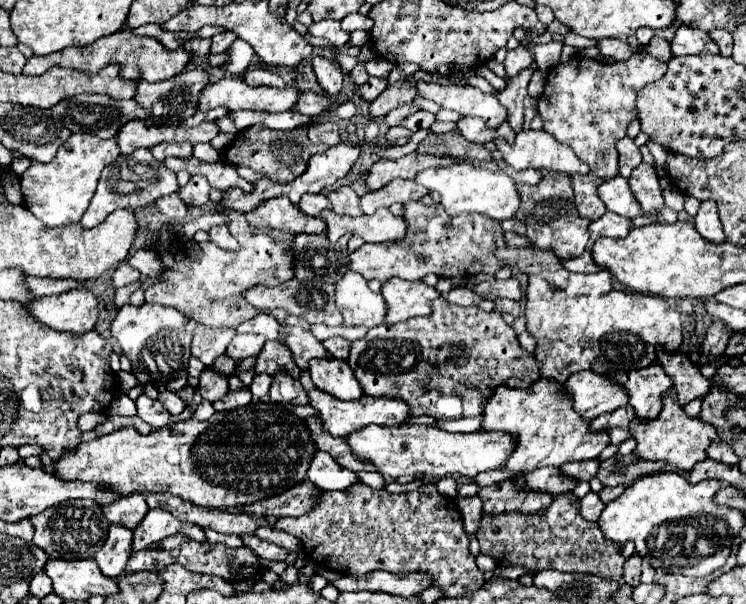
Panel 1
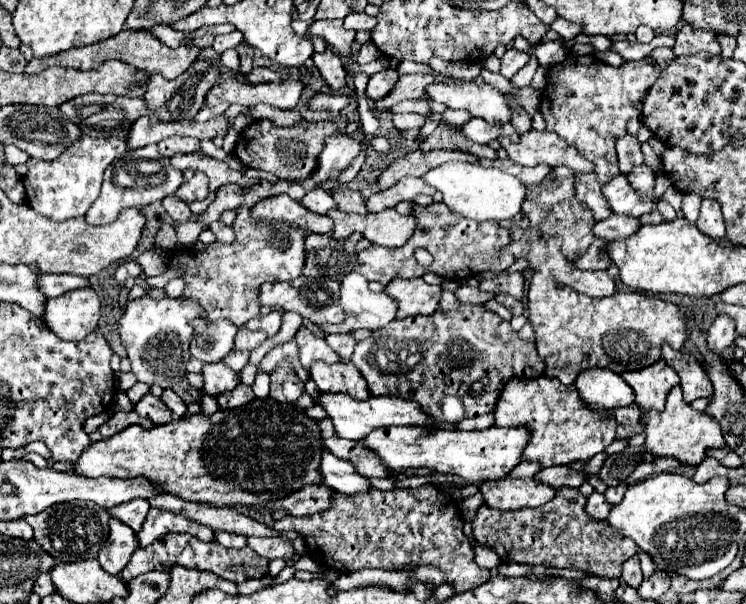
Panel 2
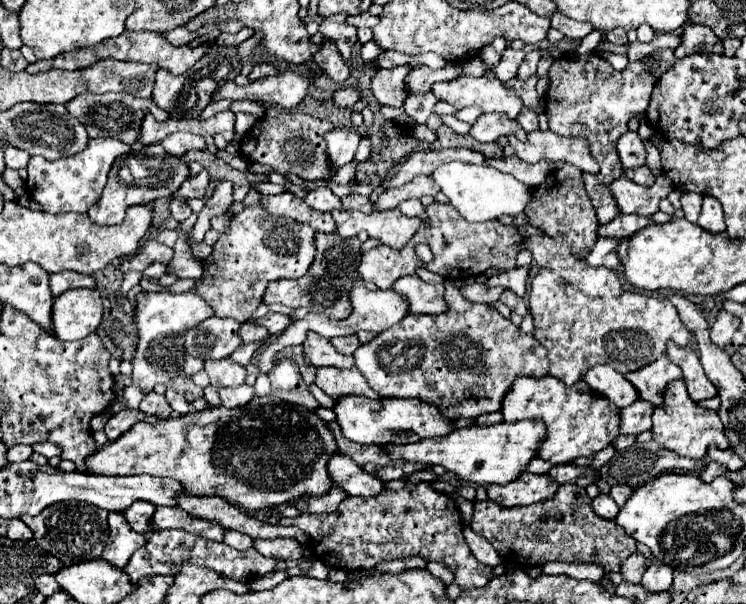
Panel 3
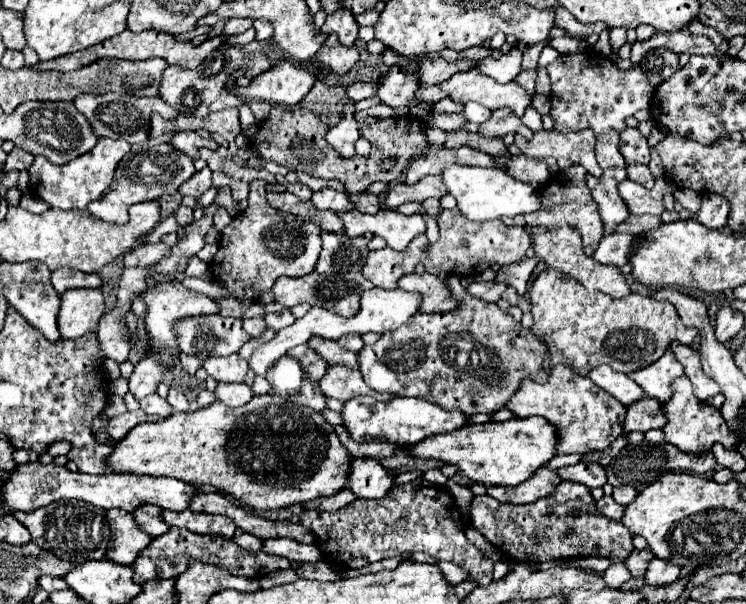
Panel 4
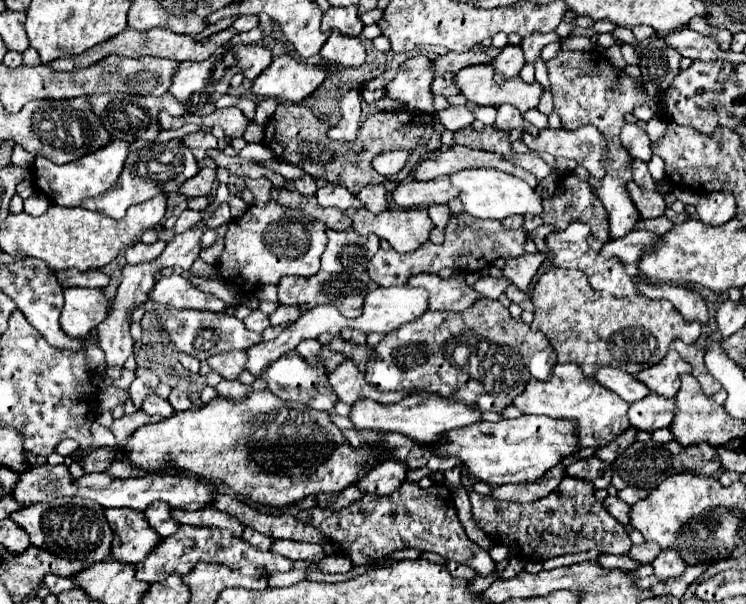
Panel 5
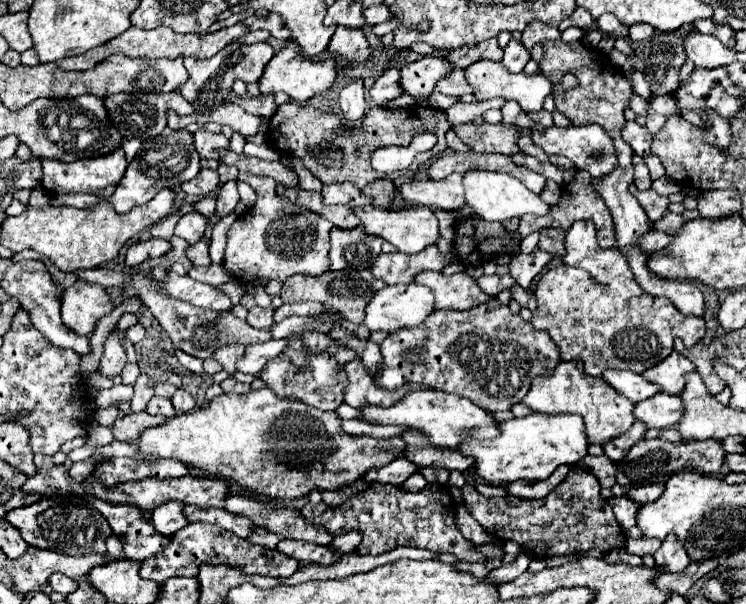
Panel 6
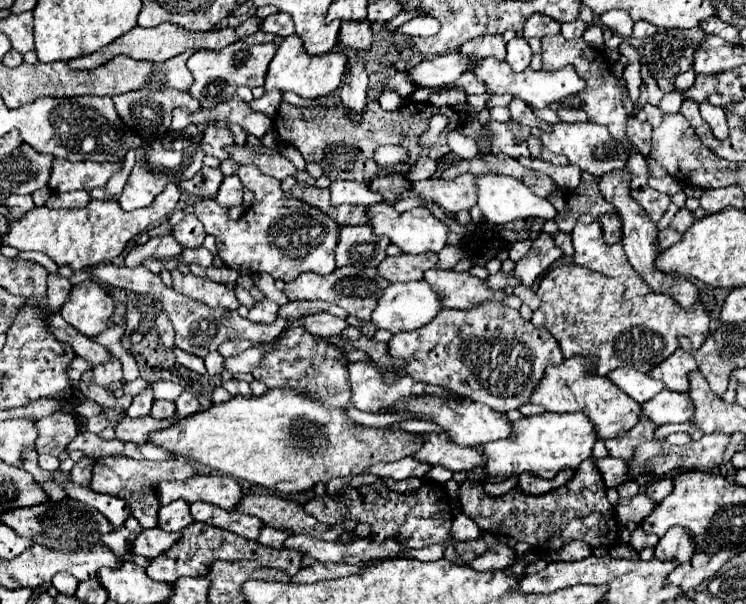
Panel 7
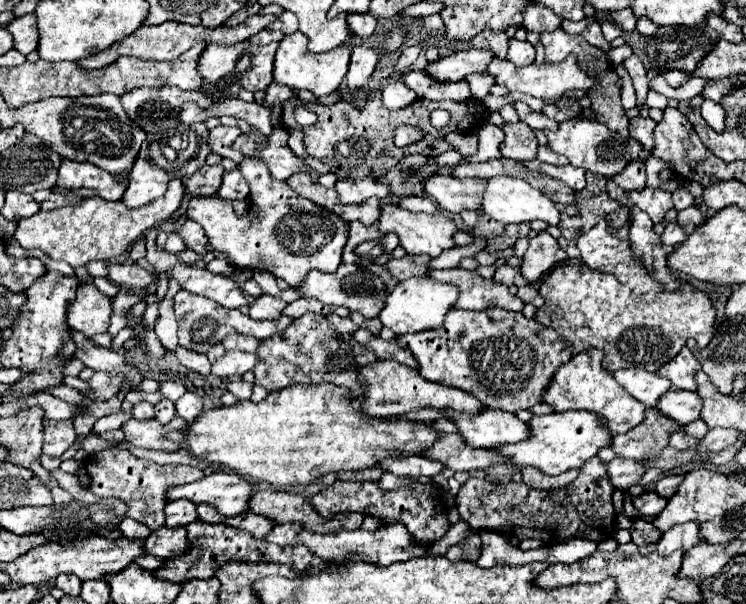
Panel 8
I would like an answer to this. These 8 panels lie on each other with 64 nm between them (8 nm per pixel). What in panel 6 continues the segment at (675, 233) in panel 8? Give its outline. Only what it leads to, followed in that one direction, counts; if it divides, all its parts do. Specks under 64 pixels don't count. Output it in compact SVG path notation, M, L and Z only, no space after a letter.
M650 232L650 234L644 236L644 240L642 240L642 248L648 250L648 252L658 252L658 250L662 250L664 246L670 244L672 236L674 236L674 234L666 234L666 232Z

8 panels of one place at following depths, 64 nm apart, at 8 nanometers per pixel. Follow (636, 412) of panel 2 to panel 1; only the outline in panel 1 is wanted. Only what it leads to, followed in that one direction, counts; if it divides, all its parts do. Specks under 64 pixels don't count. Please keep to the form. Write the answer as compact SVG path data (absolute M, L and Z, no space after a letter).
M632 406L616 408L614 412L606 412L592 420L592 428L608 428L612 444L622 444L626 438L630 438L630 422L636 418L632 412Z

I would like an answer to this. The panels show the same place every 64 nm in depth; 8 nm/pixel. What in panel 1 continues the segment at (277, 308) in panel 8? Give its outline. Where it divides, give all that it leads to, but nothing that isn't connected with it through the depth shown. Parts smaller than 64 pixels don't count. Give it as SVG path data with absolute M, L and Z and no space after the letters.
M236 334L234 340L228 346L228 356L236 358L236 360L244 360L248 356L256 356L262 346L264 346L266 338L260 334Z

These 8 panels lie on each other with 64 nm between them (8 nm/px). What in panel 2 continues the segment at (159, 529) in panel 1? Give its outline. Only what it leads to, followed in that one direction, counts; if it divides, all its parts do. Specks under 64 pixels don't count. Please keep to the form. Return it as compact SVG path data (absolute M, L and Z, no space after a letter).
M150 508L146 522L142 526L142 530L138 532L138 540L140 546L148 546L152 544L152 540L156 540L158 536L162 536L164 532L188 532L200 540L214 540L214 530L198 524L194 520L188 520L180 514L174 514L170 510L162 510L162 508Z

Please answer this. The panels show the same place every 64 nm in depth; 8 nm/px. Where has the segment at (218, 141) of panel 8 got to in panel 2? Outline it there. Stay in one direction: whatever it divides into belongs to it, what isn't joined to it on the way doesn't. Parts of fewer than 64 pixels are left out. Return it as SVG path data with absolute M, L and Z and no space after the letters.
M172 136L172 138L166 138L162 142L158 142L158 148L160 148L160 154L162 156L176 156L176 154L192 154L192 152L198 152L200 150L200 140L198 138L190 138L190 136Z

